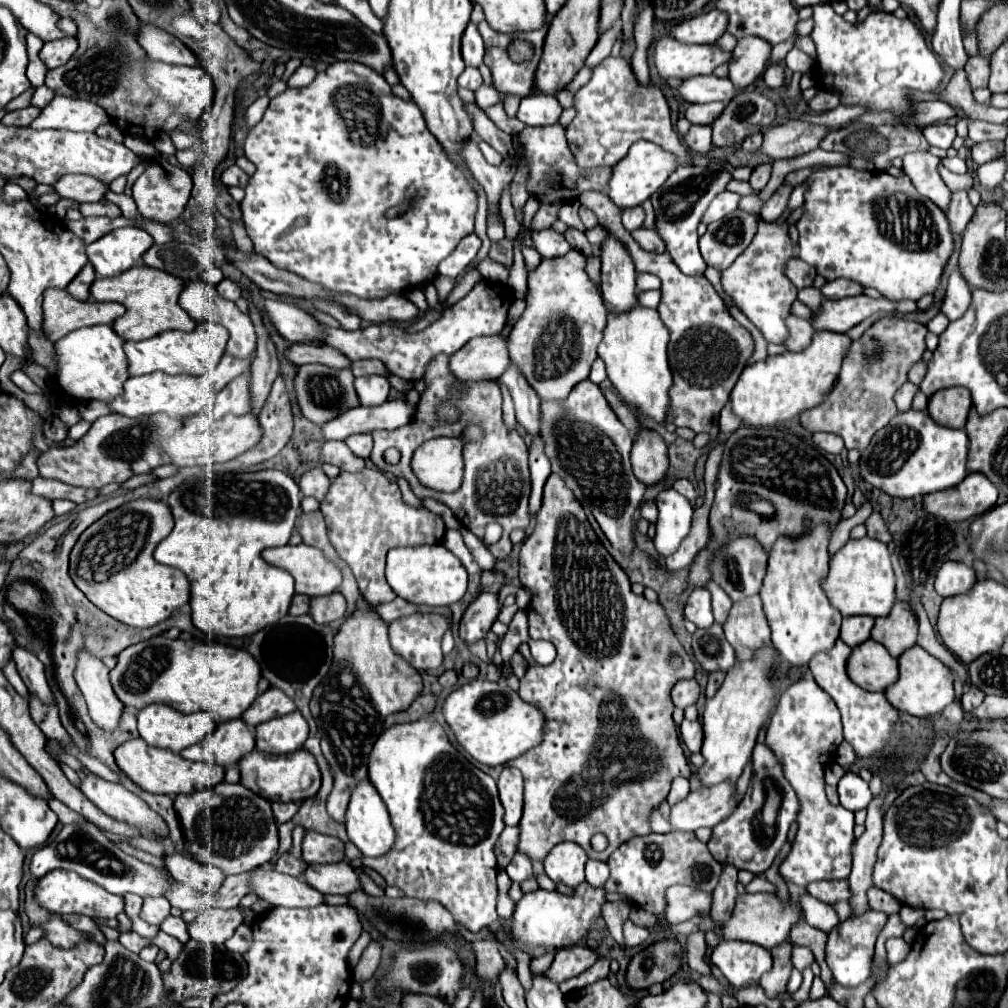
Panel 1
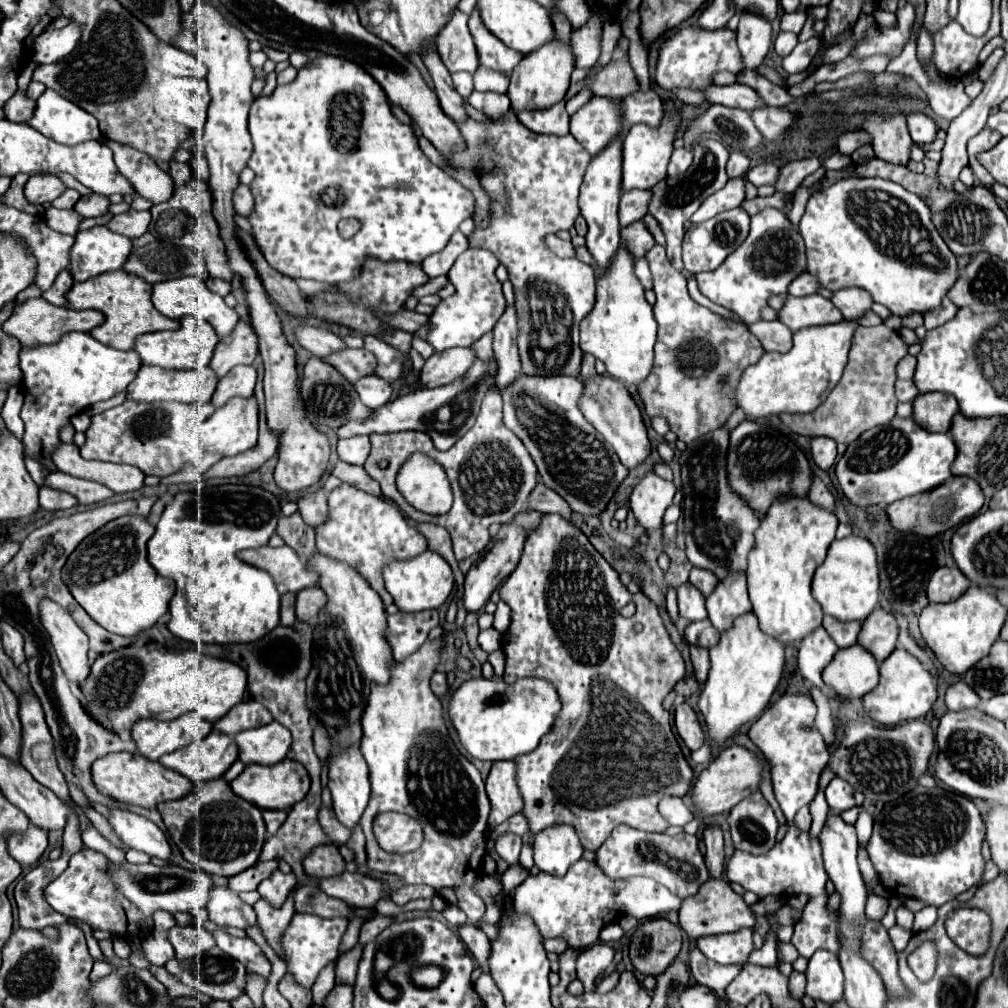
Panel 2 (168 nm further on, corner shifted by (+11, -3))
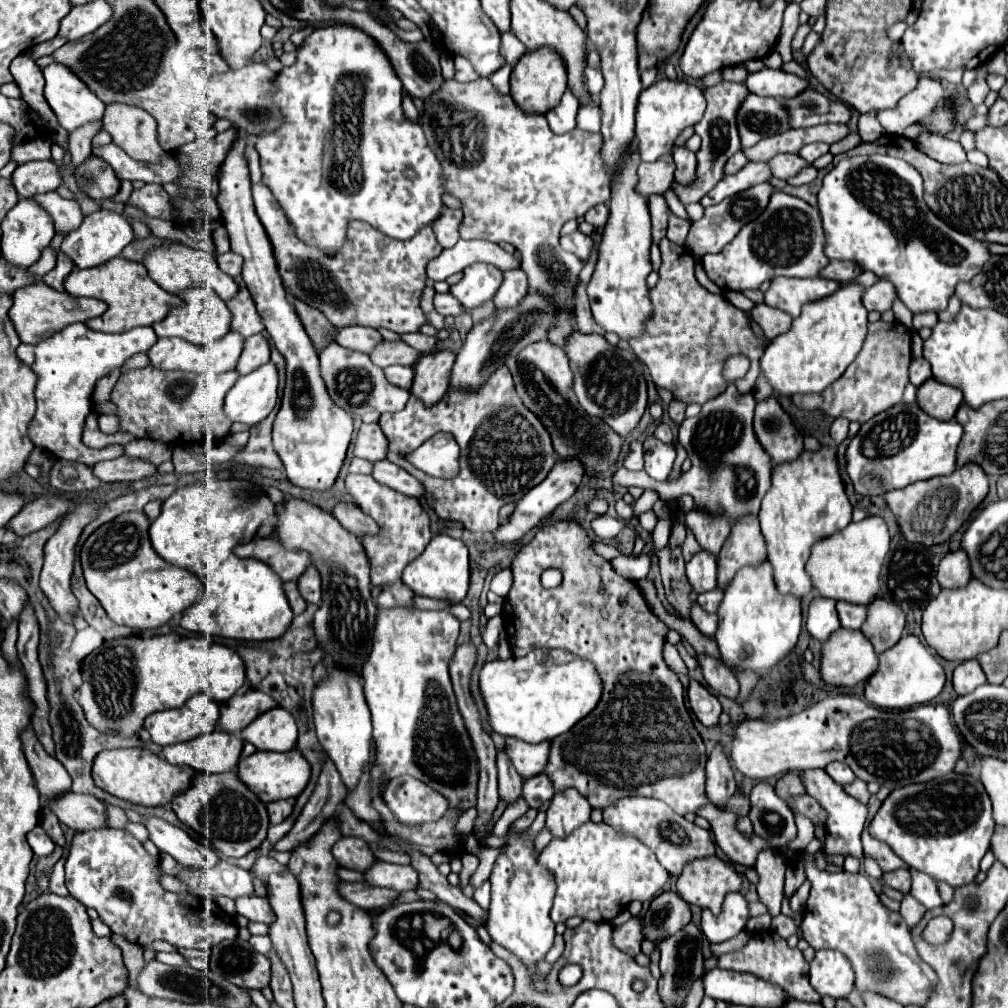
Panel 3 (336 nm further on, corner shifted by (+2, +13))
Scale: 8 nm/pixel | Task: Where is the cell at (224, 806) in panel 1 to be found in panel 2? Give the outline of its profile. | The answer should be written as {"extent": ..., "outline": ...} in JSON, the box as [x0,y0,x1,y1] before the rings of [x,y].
{"extent":[157,780,267,876],"outline":[[[211,780],[181,800],[157,806],[181,854],[213,876],[235,876],[259,860],[267,830],[261,810],[233,794],[227,780]]]}

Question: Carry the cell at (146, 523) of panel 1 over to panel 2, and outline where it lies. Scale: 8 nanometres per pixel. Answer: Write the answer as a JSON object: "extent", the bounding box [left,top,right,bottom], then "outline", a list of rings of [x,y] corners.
{"extent":[63,516,175,636],"outline":[[[123,516],[117,518],[91,536],[87,536],[75,552],[69,556],[67,564],[63,566],[63,582],[69,586],[73,598],[85,608],[85,612],[105,630],[119,634],[119,636],[135,636],[151,626],[169,610],[169,600],[175,594],[175,584],[171,578],[159,576],[147,560],[147,542],[153,536],[155,528],[147,522],[147,518],[139,516]]]}

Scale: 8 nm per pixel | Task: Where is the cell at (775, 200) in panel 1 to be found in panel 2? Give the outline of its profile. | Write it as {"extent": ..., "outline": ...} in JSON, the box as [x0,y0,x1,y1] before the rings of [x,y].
{"extent":[777,158,821,192],"outline":[[[805,158],[805,160],[795,160],[795,162],[789,162],[787,166],[781,168],[781,176],[777,180],[777,190],[779,192],[795,192],[801,182],[813,174],[817,168],[821,166],[819,158]]]}

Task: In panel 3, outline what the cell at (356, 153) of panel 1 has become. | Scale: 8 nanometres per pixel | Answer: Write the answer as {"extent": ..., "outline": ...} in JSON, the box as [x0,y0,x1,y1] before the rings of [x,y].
{"extent":[256,26,448,254],"outline":[[[326,26],[326,28],[318,28],[314,30],[308,40],[304,42],[304,46],[298,48],[298,60],[296,64],[292,64],[290,68],[284,68],[278,76],[276,76],[276,92],[272,94],[272,104],[282,112],[282,124],[274,130],[274,132],[266,132],[260,134],[256,140],[256,150],[260,154],[260,164],[262,164],[262,182],[272,190],[274,198],[278,200],[278,204],[282,206],[294,234],[308,246],[316,246],[326,254],[334,254],[344,246],[346,240],[346,230],[348,230],[348,222],[350,220],[364,220],[370,222],[370,226],[374,226],[376,230],[384,232],[390,238],[396,240],[410,240],[414,238],[424,226],[432,226],[444,206],[442,196],[448,194],[446,186],[444,186],[444,174],[442,174],[442,166],[438,162],[438,158],[434,156],[434,152],[430,150],[422,124],[412,122],[404,116],[402,112],[402,82],[398,80],[390,60],[386,60],[386,54],[382,52],[382,48],[378,48],[374,44],[374,40],[370,40],[370,36],[362,36],[362,32],[354,32],[354,28],[334,28],[334,26]]]}

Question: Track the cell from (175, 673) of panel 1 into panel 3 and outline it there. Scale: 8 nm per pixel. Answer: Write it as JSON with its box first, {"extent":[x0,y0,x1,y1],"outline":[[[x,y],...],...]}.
{"extent":[78,634,246,736],"outline":[[[164,634],[152,638],[128,636],[108,640],[100,648],[96,648],[82,662],[82,678],[84,684],[80,686],[78,702],[84,708],[86,720],[102,732],[118,732],[122,736],[132,736],[142,728],[142,722],[148,714],[182,706],[194,694],[206,692],[218,704],[230,700],[236,690],[246,682],[246,666],[244,660],[232,648],[214,644],[202,634],[190,638],[182,638],[178,634]]]}

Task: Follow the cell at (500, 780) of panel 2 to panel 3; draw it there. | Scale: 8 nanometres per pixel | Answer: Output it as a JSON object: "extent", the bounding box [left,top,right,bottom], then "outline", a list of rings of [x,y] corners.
{"extent":[506,738,550,780],"outline":[[[506,738],[506,754],[512,760],[516,772],[524,780],[544,772],[548,752],[550,752],[550,742],[528,744],[528,742],[522,742],[522,740]]]}

